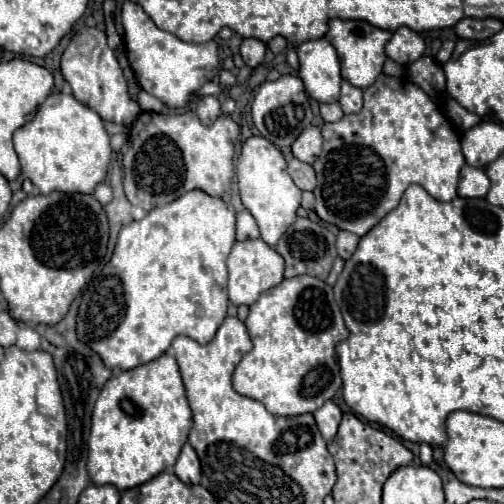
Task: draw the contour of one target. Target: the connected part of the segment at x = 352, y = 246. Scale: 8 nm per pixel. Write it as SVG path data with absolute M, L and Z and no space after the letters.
M338 232L338 238L336 238L336 248L338 248L338 256L342 260L348 260L348 256L352 256L352 252L356 250L360 238L352 232Z

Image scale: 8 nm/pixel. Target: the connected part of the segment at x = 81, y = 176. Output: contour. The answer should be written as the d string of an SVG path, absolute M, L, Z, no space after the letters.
M50 94L46 102L36 110L36 116L32 122L26 126L18 128L14 132L14 150L20 158L22 164L22 174L40 190L40 194L48 192L84 192L92 194L98 184L106 180L110 158L112 158L112 148L110 148L110 138L104 128L102 118L90 110L88 106L80 104L72 94Z

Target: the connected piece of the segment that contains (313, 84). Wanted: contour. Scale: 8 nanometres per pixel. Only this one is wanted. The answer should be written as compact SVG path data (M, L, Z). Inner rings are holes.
M310 40L298 46L300 72L306 92L320 104L332 104L340 94L340 60L334 46L324 40Z

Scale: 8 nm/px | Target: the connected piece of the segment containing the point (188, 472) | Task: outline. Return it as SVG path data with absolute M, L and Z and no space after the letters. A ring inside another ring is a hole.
M186 442L176 464L174 464L174 472L176 476L180 476L180 480L184 480L184 484L198 484L200 482L200 462L198 456L194 452L194 448Z

